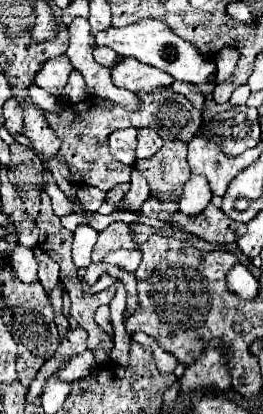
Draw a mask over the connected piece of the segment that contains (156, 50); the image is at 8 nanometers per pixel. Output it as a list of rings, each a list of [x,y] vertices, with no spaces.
[[[147,18],[147,20],[139,20],[135,24],[129,24],[125,28],[107,28],[97,34],[97,46],[109,46],[121,56],[135,56],[137,60],[141,60],[145,64],[165,70],[175,80],[197,84],[203,90],[203,94],[211,94],[215,88],[213,80],[209,78],[215,72],[215,62],[203,58],[191,44],[187,44],[183,38],[173,34],[167,28],[167,24],[163,24],[159,20]]]

